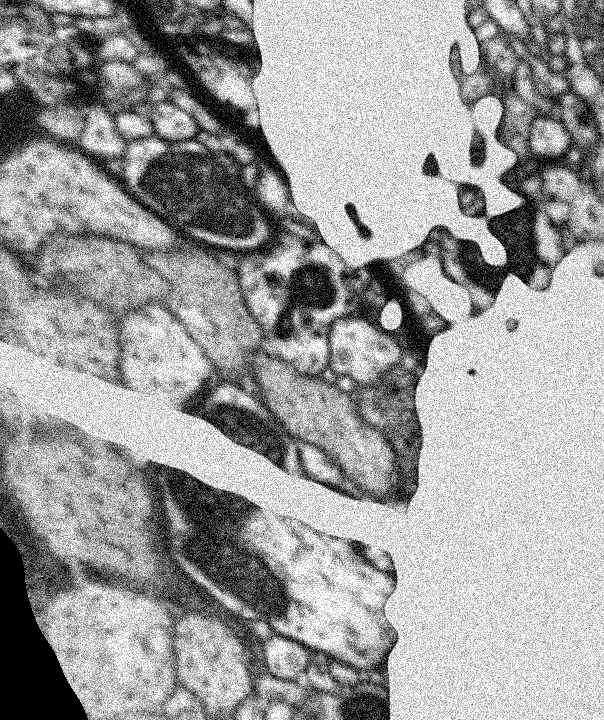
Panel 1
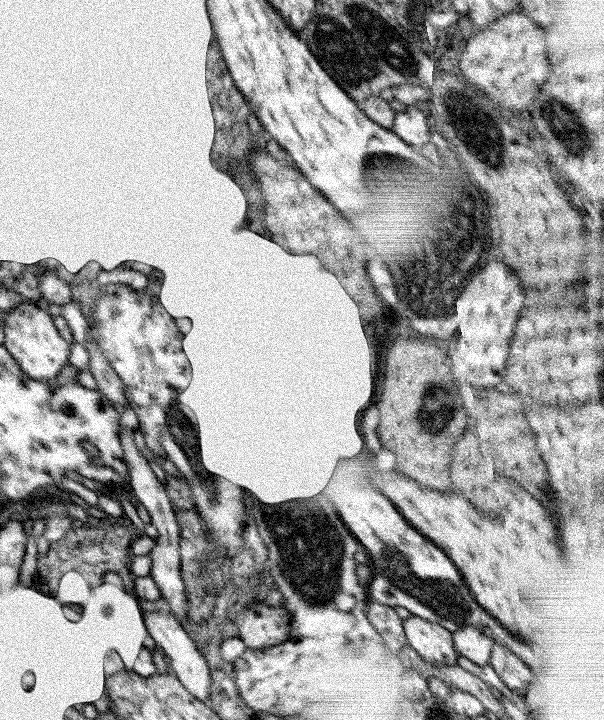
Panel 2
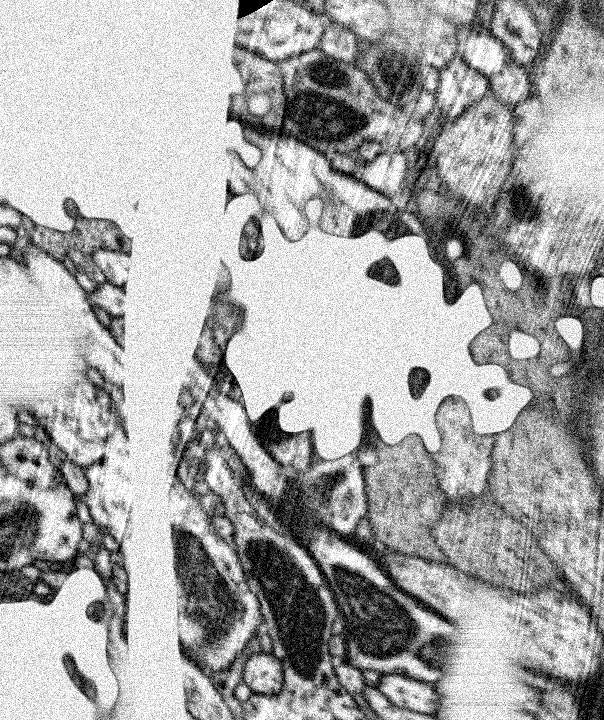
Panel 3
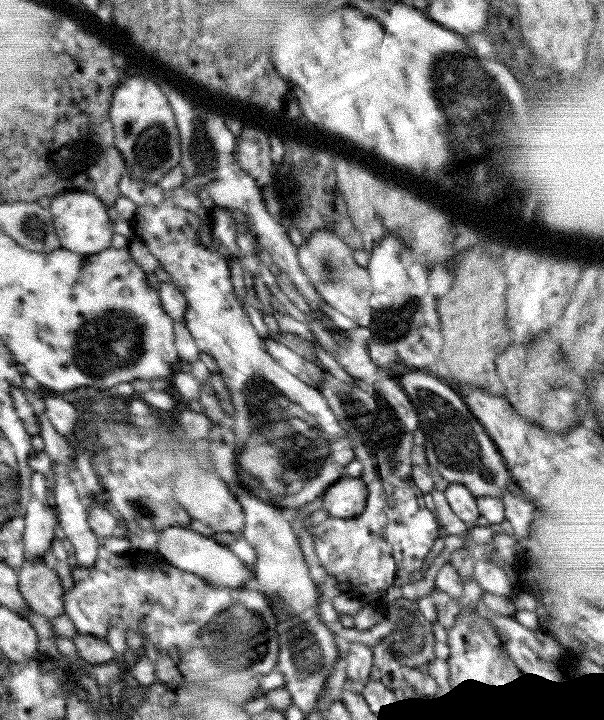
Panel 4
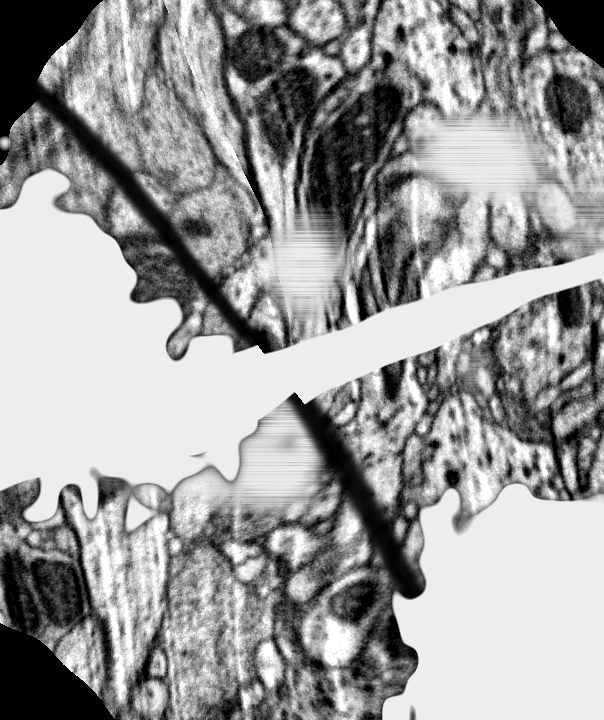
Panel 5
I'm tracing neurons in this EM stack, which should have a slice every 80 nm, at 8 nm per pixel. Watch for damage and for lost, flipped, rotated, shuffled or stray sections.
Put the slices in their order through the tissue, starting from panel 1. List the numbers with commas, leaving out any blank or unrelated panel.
1, 4, 3, 5, 2

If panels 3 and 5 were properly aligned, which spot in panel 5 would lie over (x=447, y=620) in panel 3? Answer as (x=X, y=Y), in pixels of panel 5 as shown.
(x=226, y=80)

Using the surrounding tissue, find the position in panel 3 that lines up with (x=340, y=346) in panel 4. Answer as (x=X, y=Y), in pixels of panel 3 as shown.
(x=270, y=498)

